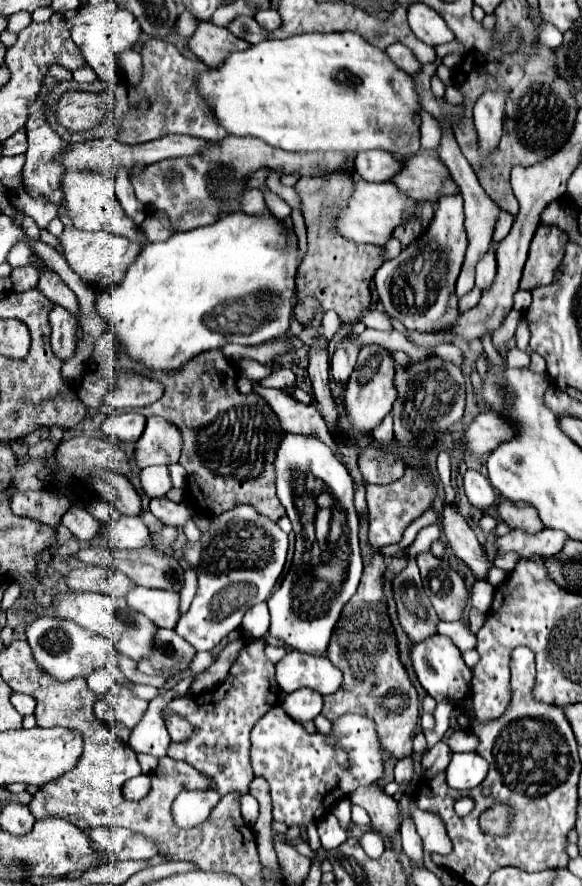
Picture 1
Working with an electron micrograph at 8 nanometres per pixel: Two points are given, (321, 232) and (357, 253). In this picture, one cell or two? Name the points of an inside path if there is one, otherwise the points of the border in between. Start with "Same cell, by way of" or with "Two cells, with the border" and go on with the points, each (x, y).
Same cell, by way of (337, 250)

